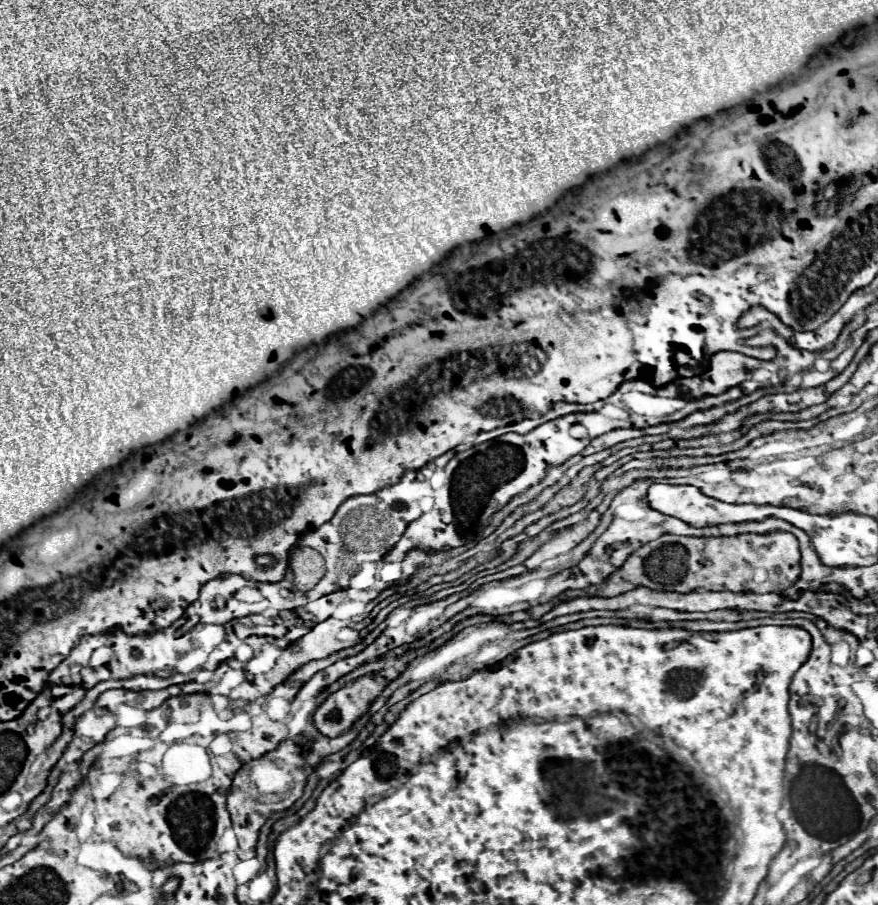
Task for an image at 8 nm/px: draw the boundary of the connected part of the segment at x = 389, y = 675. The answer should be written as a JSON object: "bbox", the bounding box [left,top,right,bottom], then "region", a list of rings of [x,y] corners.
{"bbox":[313,655,409,737],"region":[[[403,655],[403,657],[395,659],[395,663],[393,663],[391,667],[387,667],[387,669],[383,669],[383,671],[379,671],[379,673],[371,673],[371,675],[359,677],[355,683],[351,683],[351,685],[339,689],[337,693],[331,693],[331,695],[325,699],[325,703],[315,711],[315,717],[313,717],[315,727],[317,727],[325,737],[339,737],[339,735],[343,735],[359,717],[363,717],[363,715],[369,711],[371,703],[379,697],[379,693],[381,693],[393,679],[397,679],[397,677],[403,673],[403,669],[407,667],[407,663],[409,663],[409,655]]]}

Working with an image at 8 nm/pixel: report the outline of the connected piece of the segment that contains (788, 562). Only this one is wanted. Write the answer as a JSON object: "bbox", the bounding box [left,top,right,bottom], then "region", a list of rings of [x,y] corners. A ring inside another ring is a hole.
{"bbox":[593,533,799,599],"region":[[[791,533],[739,535],[717,539],[661,535],[659,539],[631,553],[619,571],[615,571],[601,585],[593,587],[593,595],[609,599],[635,587],[677,593],[691,593],[697,589],[733,593],[781,593],[799,579],[799,559],[799,543]],[[633,579],[637,579],[637,585]]]}

